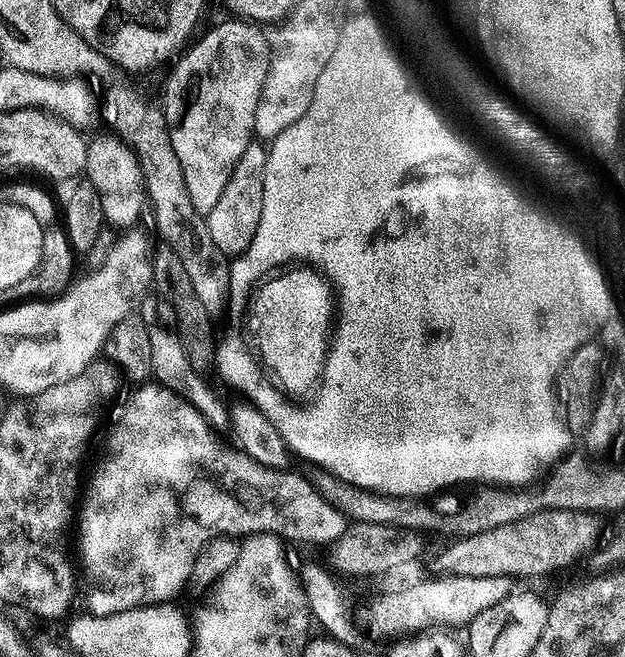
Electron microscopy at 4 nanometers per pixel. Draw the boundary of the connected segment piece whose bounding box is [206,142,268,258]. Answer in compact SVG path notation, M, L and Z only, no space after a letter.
M263 143L248 144L246 150L242 150L242 158L238 158L234 166L230 182L226 182L226 190L222 190L218 203L206 218L212 245L221 257L235 258L242 255L258 230L258 222L262 218L262 190L267 161L268 148Z

